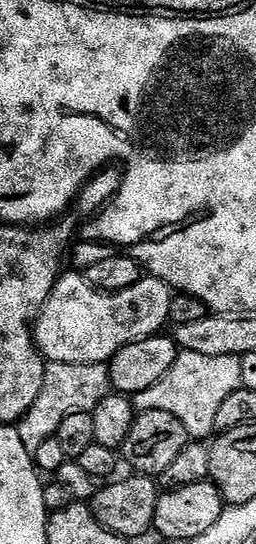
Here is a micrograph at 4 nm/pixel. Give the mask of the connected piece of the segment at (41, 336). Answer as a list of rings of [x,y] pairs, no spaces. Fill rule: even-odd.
[[[63,272],[54,285],[52,295],[48,295],[48,303],[44,303],[40,315],[34,320],[34,342],[47,362],[105,365],[120,350],[128,347],[128,343],[161,334],[165,330],[162,328],[170,321],[174,296],[169,285],[149,275],[143,276],[136,287],[128,287],[119,293],[103,293],[101,289],[92,287],[92,283],[81,272]]]

